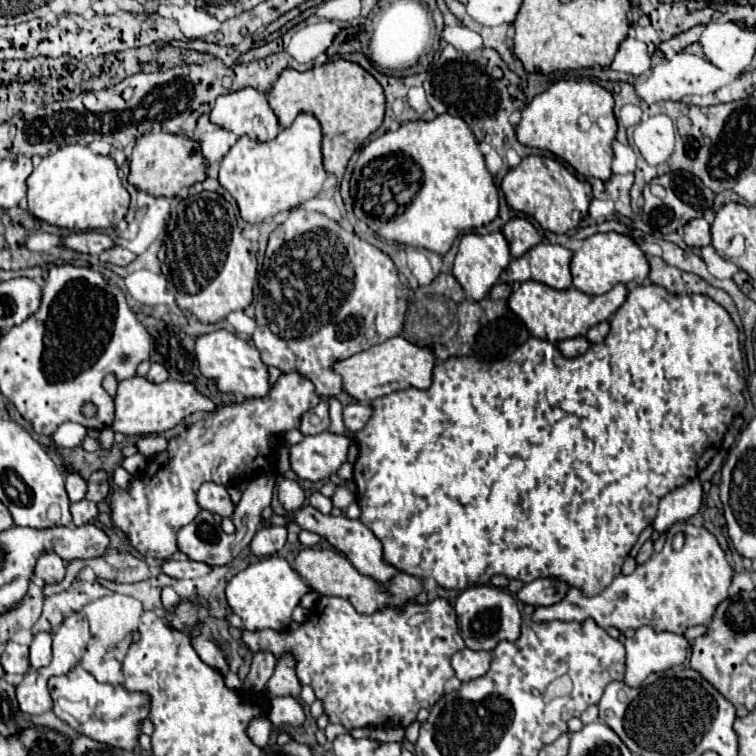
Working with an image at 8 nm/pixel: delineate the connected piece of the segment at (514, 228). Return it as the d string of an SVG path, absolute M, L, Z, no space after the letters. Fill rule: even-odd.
M525 217L509 219L501 231L507 237L513 257L521 257L525 251L529 251L531 247L535 247L541 241L539 231Z

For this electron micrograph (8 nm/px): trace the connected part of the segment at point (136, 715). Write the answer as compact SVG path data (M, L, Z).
M73 667L63 677L51 677L49 693L53 697L53 713L71 729L87 735L99 743L133 751L139 735L139 721L149 715L149 697L143 693L129 693L121 685L107 685L95 681L91 673Z

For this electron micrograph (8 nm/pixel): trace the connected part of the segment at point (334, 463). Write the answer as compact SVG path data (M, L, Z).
M329 431L309 435L291 447L291 469L309 481L329 479L347 457L349 445L355 441L347 435L333 435Z

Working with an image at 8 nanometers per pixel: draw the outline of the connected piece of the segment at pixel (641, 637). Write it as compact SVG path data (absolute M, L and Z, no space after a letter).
M649 625L639 627L635 635L625 641L625 683L629 687L639 687L651 673L681 665L687 659L689 647L691 643L683 635L667 631L655 633Z

